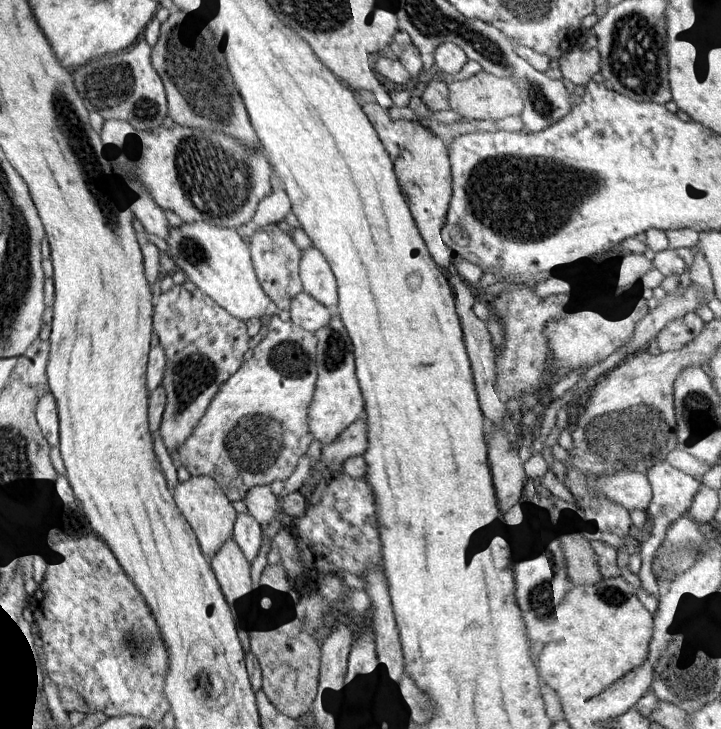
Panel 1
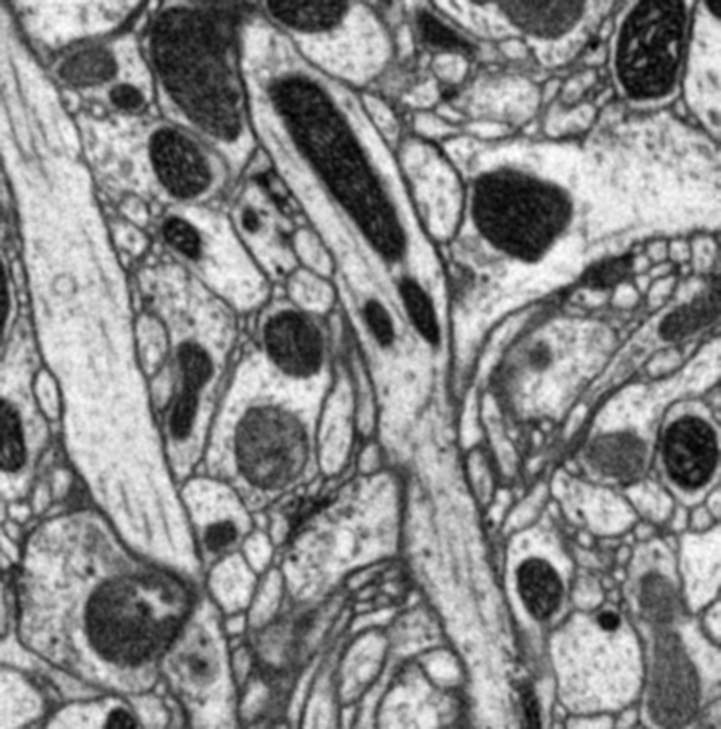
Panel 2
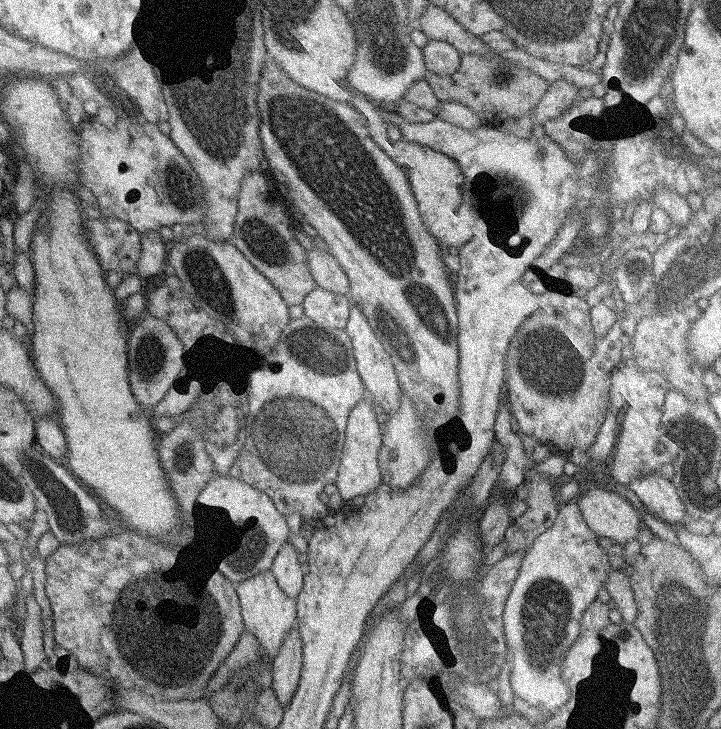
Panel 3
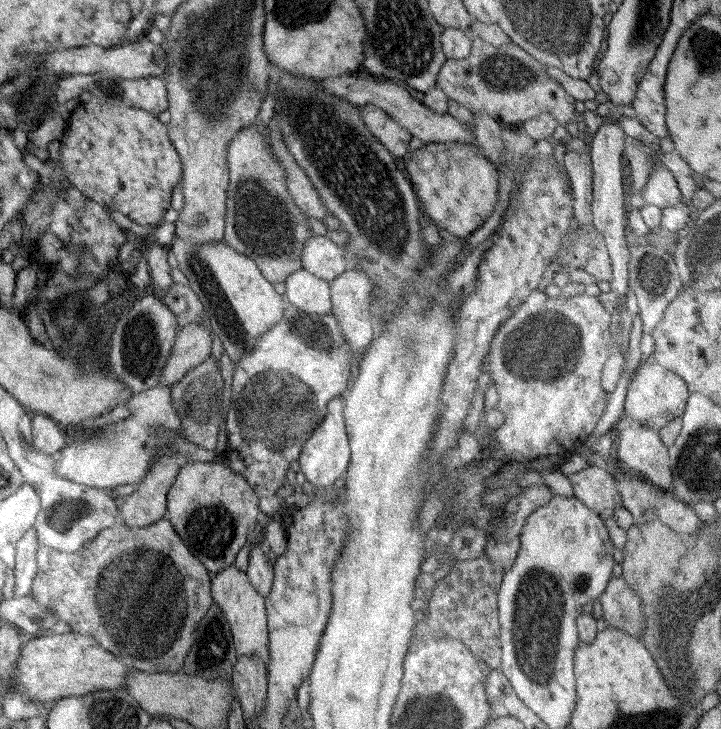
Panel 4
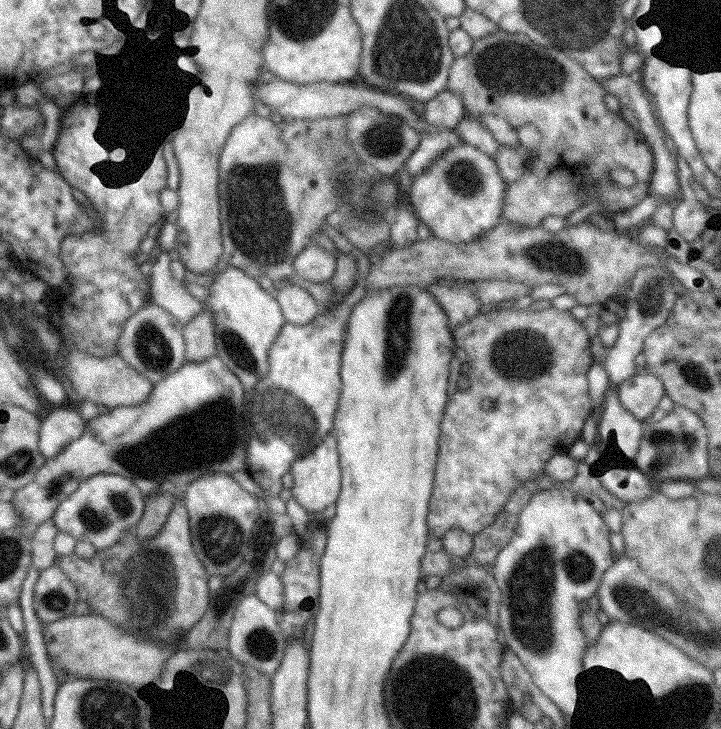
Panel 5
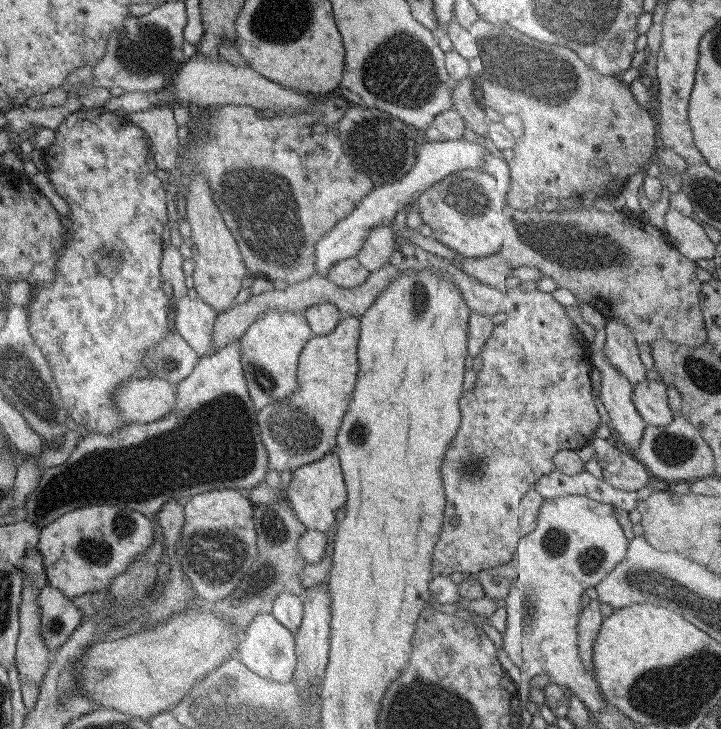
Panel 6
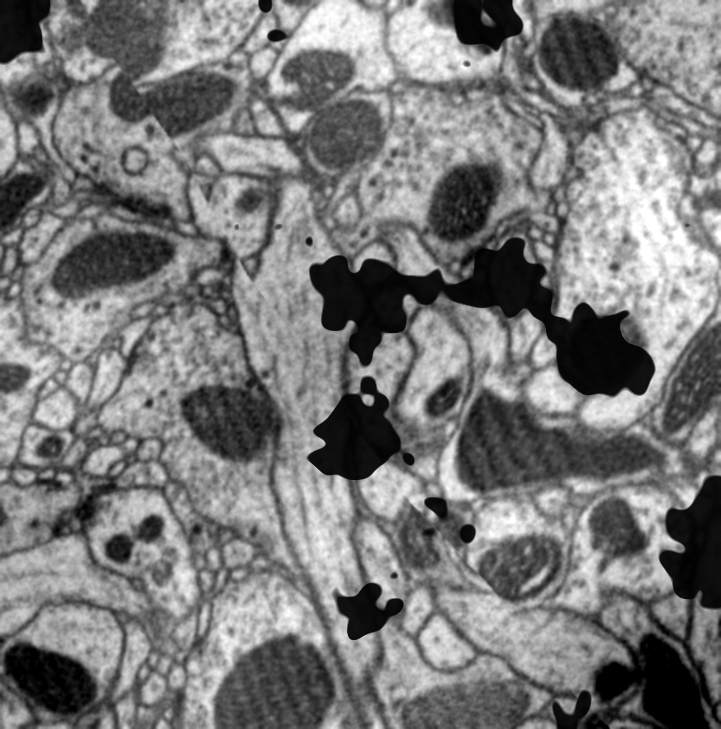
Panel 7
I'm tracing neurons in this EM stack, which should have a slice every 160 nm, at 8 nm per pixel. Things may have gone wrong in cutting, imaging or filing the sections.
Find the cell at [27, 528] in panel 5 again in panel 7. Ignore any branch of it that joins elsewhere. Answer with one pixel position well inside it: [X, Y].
[496, 451]

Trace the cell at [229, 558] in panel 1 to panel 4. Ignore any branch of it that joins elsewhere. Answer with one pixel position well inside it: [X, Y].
[247, 614]

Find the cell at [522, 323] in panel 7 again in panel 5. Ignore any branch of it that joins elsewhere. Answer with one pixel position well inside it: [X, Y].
[166, 291]

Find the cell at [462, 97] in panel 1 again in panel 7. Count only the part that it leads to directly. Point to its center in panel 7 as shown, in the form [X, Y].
[136, 104]

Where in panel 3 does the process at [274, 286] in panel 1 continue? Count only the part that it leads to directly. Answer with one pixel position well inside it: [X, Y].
[263, 236]

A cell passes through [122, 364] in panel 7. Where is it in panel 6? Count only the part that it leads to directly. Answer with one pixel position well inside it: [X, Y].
[617, 395]

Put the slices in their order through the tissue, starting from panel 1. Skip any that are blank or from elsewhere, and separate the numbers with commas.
1, 2, 3, 4, 5, 6, 7

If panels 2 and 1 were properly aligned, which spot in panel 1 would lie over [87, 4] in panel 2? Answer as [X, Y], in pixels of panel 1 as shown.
[101, 26]

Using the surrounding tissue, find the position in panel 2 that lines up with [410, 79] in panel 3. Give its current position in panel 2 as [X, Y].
[419, 82]

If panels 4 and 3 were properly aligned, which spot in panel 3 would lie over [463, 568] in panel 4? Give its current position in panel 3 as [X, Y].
[472, 582]

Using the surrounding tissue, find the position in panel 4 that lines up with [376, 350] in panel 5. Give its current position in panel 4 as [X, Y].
[387, 341]

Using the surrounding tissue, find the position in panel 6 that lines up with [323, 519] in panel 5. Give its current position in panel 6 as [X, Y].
[331, 529]

